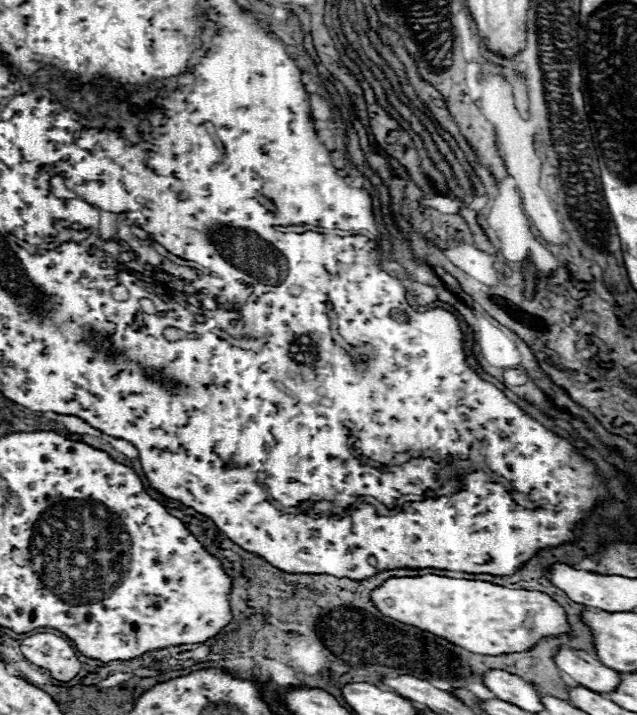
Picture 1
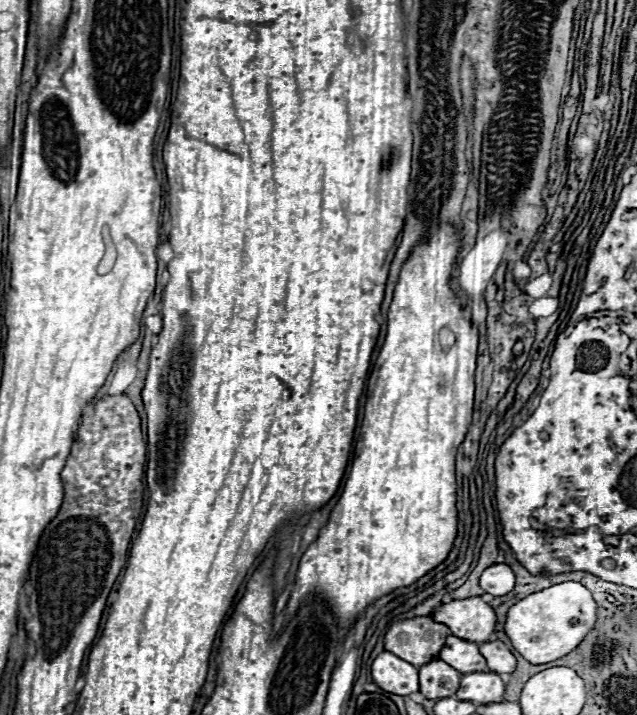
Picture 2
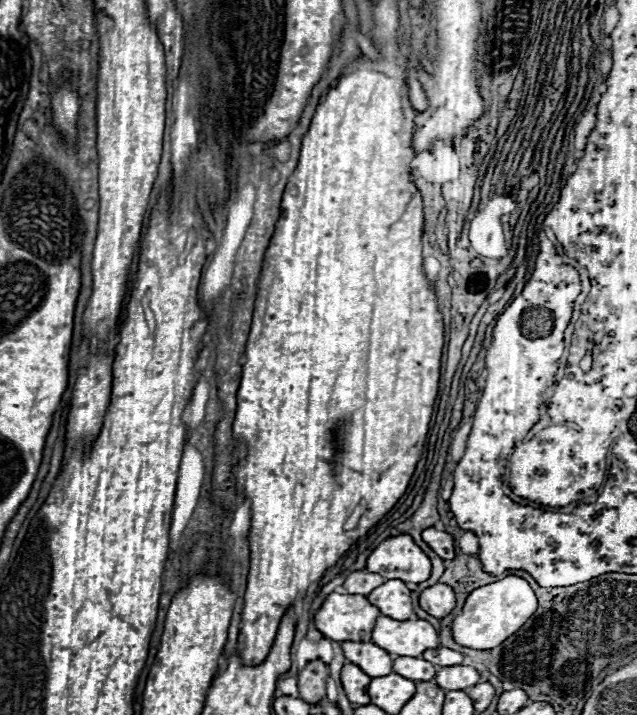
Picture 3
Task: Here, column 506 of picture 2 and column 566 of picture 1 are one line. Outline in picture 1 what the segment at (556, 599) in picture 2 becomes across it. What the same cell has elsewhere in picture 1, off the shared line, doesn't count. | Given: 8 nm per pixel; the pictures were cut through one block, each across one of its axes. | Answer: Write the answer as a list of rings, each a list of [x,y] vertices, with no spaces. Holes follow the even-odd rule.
[[[434,574],[390,578],[382,588],[372,592],[372,600],[384,616],[428,630],[456,646],[486,656],[526,652],[542,638],[572,632],[566,610],[548,594],[538,590],[510,590],[484,580],[446,578]]]

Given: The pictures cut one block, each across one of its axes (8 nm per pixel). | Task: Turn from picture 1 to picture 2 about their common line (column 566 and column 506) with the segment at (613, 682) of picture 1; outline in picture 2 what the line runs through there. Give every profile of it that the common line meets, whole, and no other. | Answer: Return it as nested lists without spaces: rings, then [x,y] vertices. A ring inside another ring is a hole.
[[[500,640],[480,644],[480,652],[486,658],[490,672],[496,672],[498,676],[502,676],[502,674],[512,674],[516,670],[514,654]]]

